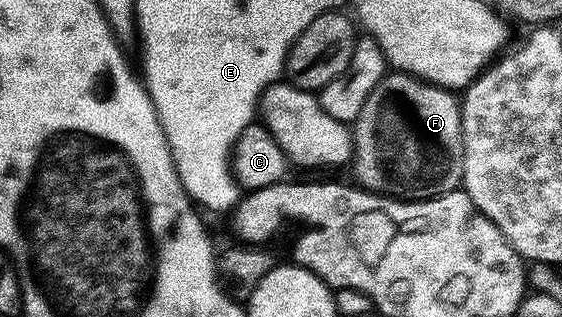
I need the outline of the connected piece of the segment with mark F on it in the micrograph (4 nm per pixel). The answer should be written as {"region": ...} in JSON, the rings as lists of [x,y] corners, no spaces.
{"region":[[[388,74],[373,89],[361,117],[353,124],[355,137],[354,182],[372,195],[386,195],[404,203],[429,203],[463,187],[465,145],[463,144],[463,109],[454,90],[425,83],[414,75]]]}

